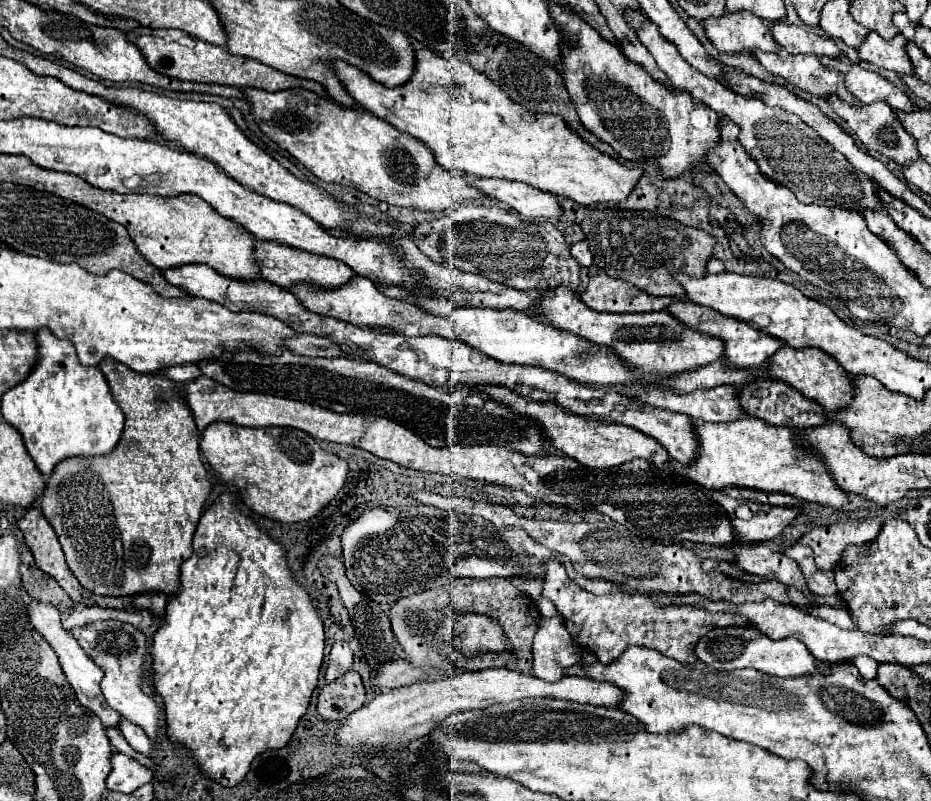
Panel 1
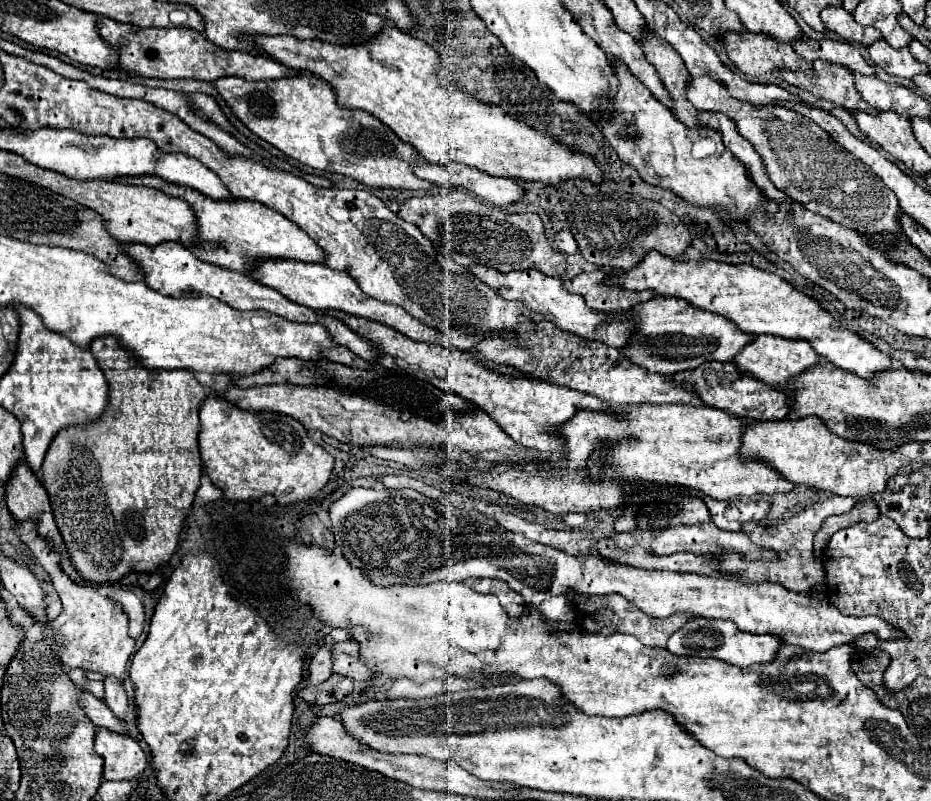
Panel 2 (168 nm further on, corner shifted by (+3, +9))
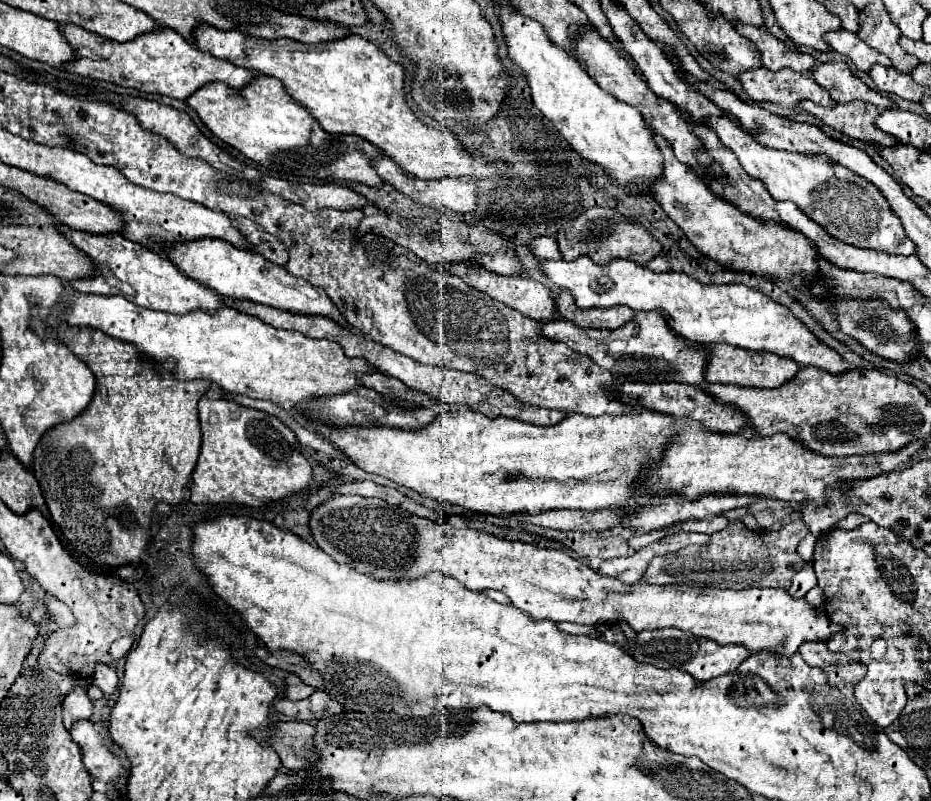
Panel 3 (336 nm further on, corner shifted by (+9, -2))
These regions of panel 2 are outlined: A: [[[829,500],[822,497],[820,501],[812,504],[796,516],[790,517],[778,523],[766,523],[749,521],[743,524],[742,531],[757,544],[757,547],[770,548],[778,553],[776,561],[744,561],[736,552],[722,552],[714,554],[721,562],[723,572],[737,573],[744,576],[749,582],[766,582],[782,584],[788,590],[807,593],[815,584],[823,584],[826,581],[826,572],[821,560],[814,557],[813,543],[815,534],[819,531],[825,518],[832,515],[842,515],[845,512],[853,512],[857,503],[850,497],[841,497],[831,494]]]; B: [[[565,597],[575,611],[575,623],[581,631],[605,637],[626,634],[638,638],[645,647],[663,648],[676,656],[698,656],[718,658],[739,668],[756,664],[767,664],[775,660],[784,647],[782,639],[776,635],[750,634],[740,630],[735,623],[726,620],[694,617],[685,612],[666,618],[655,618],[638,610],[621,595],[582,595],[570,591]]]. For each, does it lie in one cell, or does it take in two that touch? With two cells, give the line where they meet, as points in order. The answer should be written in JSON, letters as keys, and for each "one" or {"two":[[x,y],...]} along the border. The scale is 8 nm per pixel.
{"A":"one","B":{"two":[[694,618],[688,620],[668,638],[665,645],[666,648]]}}

